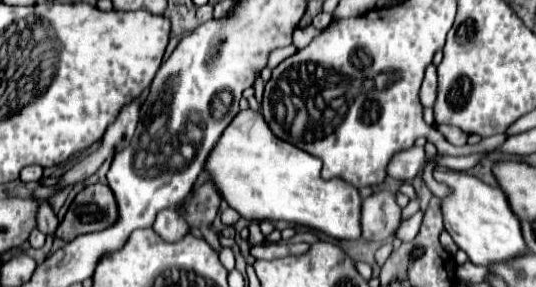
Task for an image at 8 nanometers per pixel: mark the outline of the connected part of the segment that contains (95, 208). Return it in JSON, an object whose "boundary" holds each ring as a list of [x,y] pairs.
{"boundary":[[[87,185],[71,203],[65,219],[55,235],[63,241],[73,241],[79,235],[103,231],[117,221],[117,203],[109,185]]]}

